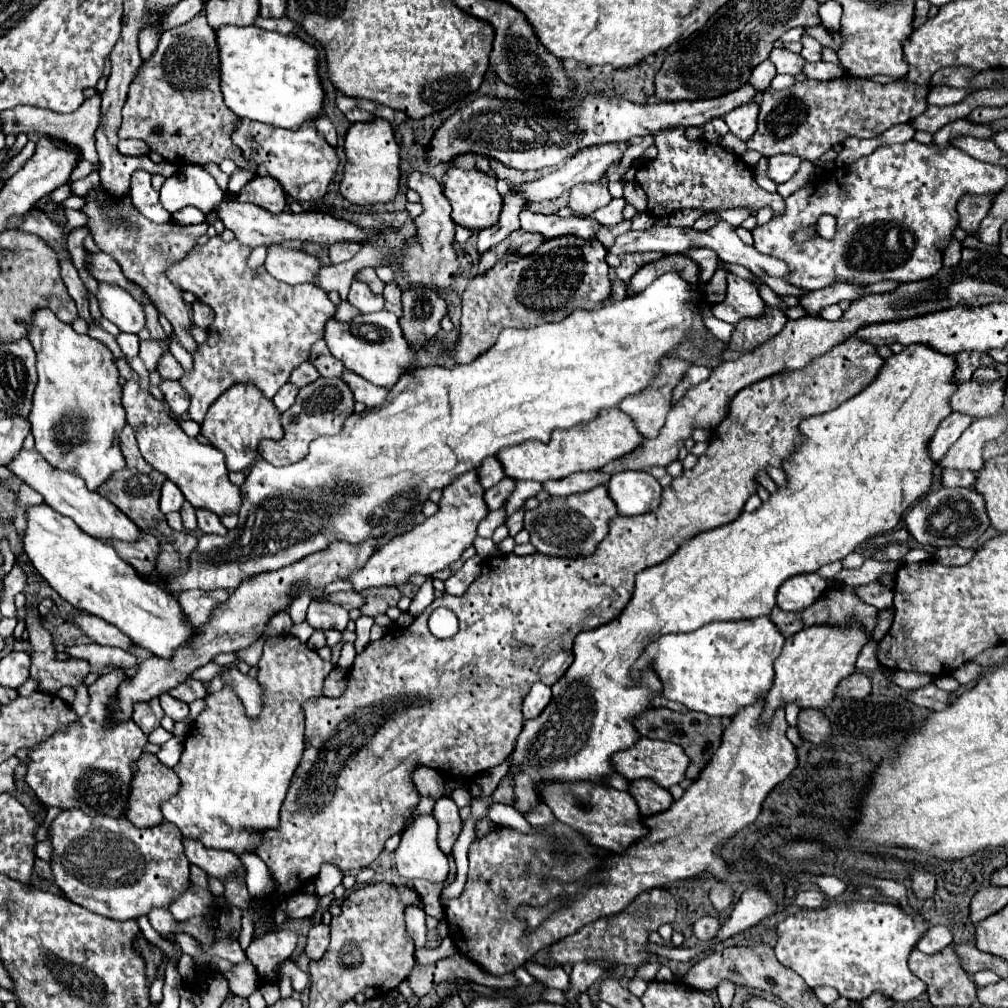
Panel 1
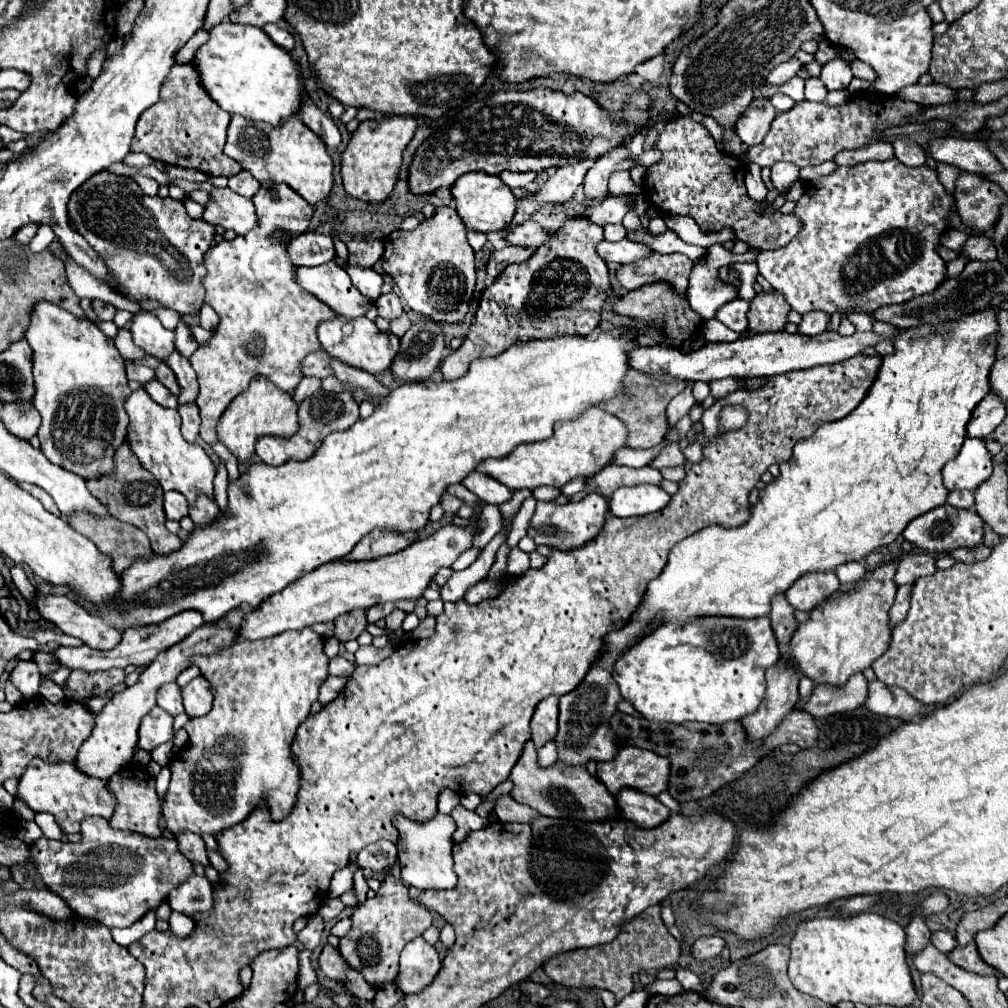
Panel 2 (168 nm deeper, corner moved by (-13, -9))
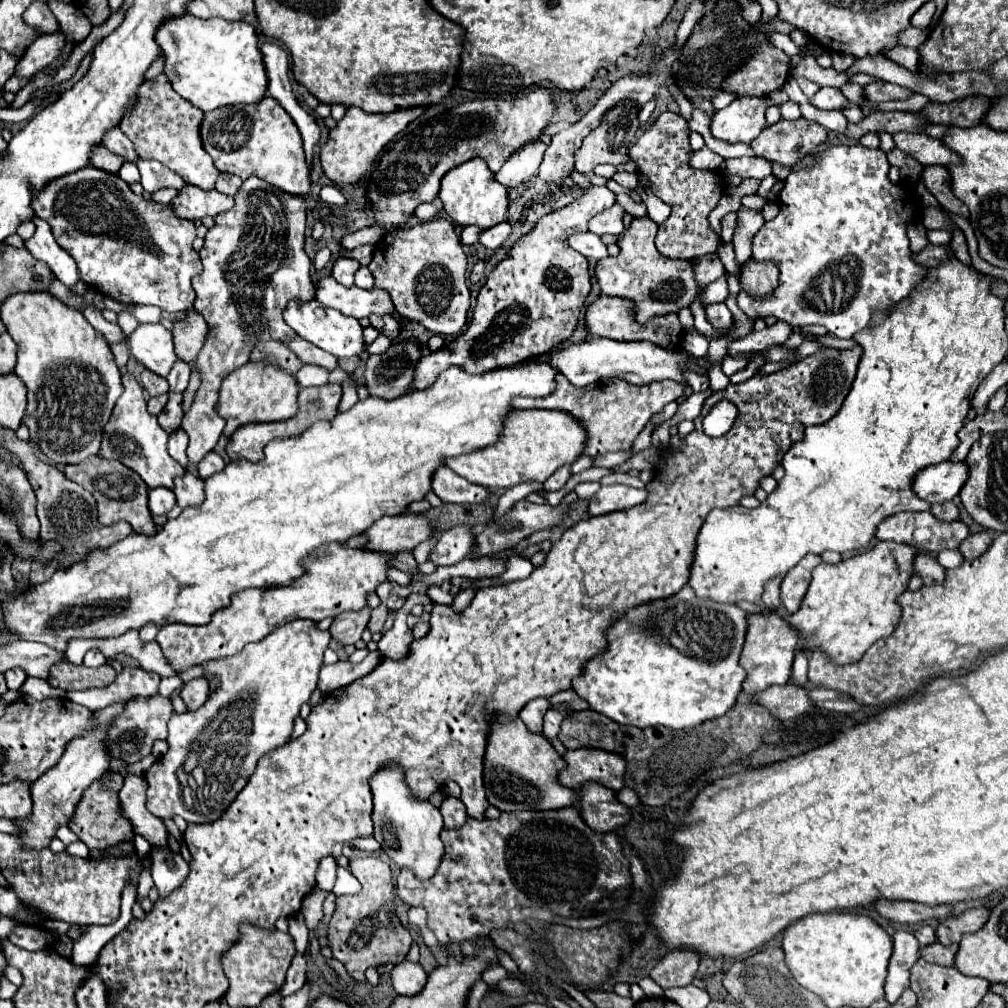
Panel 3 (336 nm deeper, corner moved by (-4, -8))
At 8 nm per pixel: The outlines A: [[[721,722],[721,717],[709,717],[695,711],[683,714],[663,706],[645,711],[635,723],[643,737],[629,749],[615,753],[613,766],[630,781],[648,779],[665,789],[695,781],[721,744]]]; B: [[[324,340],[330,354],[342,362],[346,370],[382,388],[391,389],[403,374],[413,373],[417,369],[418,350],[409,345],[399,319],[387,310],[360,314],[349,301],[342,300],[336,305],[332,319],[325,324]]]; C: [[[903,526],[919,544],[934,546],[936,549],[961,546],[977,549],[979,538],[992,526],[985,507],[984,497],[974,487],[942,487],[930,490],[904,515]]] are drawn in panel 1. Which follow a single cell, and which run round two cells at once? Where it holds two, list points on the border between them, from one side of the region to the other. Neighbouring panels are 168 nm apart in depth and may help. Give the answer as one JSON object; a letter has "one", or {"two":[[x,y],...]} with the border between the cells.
{"A":{"two":[[643,736],[672,741],[684,750],[689,758],[689,763],[685,770],[686,781]]},"B":{"two":[[359,313],[346,322],[338,321],[335,318],[332,319]]},"C":"one"}

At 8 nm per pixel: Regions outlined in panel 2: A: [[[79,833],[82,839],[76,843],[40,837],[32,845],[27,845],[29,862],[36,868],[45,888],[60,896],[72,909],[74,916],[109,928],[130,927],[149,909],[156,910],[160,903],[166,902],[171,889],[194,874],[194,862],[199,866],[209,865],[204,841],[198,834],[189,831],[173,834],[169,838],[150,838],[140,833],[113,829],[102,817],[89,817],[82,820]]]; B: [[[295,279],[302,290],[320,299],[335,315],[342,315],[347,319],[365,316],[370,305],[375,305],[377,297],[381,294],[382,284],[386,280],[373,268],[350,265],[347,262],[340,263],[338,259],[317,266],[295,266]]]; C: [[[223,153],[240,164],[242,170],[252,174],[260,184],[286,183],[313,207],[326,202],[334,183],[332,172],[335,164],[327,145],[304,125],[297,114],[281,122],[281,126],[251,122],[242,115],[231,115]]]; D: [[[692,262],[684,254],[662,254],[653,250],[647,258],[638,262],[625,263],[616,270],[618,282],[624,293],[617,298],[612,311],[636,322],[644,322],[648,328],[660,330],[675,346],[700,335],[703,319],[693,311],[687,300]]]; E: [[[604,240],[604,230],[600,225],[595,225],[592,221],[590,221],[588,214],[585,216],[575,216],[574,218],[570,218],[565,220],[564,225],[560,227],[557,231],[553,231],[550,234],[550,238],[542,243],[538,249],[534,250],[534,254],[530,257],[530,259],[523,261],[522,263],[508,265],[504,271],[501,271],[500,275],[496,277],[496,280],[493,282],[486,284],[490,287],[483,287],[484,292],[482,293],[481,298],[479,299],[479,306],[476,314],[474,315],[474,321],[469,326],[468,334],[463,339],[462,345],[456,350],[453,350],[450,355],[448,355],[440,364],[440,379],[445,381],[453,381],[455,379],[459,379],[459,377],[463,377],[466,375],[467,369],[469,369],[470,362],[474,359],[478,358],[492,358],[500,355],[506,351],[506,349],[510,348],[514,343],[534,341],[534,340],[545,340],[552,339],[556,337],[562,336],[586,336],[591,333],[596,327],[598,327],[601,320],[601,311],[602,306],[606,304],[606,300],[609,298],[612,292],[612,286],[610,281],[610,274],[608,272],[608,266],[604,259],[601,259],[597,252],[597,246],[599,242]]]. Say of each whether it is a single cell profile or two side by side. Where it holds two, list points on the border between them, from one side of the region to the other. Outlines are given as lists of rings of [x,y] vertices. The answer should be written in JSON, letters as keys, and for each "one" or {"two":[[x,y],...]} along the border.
{"A":{"two":[[172,835],[177,843],[177,848],[193,863]]},"B":{"two":[[342,263],[341,265],[353,285],[365,296],[376,299]]},"C":"one","D":{"two":[[624,291],[661,281],[666,282],[675,292],[686,296]]},"E":"one"}

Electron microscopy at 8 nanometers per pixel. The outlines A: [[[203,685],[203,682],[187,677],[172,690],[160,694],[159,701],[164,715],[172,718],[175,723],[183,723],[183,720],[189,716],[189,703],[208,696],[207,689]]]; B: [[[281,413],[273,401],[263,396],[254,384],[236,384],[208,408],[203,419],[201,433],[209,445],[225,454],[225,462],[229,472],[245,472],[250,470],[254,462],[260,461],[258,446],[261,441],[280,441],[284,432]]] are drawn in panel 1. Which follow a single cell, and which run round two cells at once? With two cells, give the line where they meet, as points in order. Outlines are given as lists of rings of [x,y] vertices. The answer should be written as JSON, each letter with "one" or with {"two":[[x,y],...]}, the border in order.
{"A":{"two":[[168,692],[178,700],[184,701],[187,705]]},"B":"one"}

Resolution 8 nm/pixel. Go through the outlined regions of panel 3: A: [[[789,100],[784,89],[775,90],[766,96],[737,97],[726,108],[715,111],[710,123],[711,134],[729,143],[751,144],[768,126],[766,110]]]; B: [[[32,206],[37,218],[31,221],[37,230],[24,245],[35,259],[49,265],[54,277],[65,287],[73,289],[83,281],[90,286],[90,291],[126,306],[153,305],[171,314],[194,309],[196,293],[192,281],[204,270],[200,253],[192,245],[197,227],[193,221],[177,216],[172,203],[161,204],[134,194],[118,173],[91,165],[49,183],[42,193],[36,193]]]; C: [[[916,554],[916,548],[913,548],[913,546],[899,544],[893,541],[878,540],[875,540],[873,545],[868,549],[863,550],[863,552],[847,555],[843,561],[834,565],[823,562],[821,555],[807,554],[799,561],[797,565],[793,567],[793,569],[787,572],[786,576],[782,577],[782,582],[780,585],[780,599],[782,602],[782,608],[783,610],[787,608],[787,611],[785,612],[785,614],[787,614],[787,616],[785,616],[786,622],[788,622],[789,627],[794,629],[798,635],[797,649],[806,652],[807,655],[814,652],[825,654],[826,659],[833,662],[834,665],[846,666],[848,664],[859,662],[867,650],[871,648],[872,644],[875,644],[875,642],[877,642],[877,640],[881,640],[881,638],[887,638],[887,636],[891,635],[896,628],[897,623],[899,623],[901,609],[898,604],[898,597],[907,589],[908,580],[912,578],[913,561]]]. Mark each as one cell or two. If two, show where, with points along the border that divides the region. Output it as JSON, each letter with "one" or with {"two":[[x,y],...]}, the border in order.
{"A":"one","B":{"two":[[37,217],[40,217],[48,225],[54,240],[73,258],[80,280]]},"C":{"two":[[822,562],[812,570],[811,578],[800,601],[800,606],[793,613],[787,615]]}}

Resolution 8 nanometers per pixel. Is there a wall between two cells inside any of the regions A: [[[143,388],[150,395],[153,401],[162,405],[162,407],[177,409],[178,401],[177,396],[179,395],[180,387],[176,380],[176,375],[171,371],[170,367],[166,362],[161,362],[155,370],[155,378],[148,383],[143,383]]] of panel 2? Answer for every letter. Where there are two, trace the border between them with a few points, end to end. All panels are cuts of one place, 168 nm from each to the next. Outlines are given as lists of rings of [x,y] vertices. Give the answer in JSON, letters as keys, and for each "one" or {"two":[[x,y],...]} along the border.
{"A":{"two":[[154,378],[161,382],[175,397]]}}

